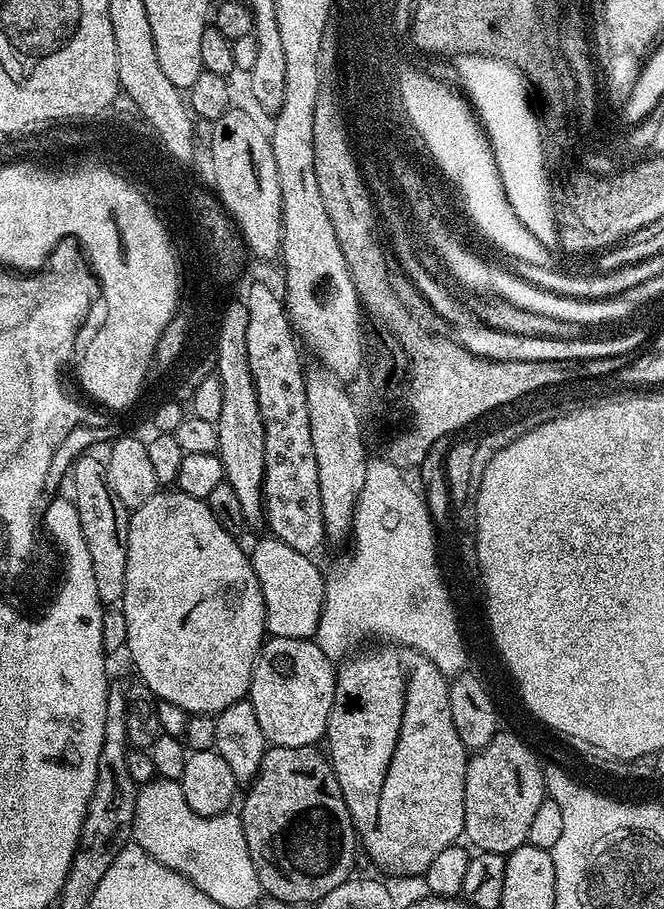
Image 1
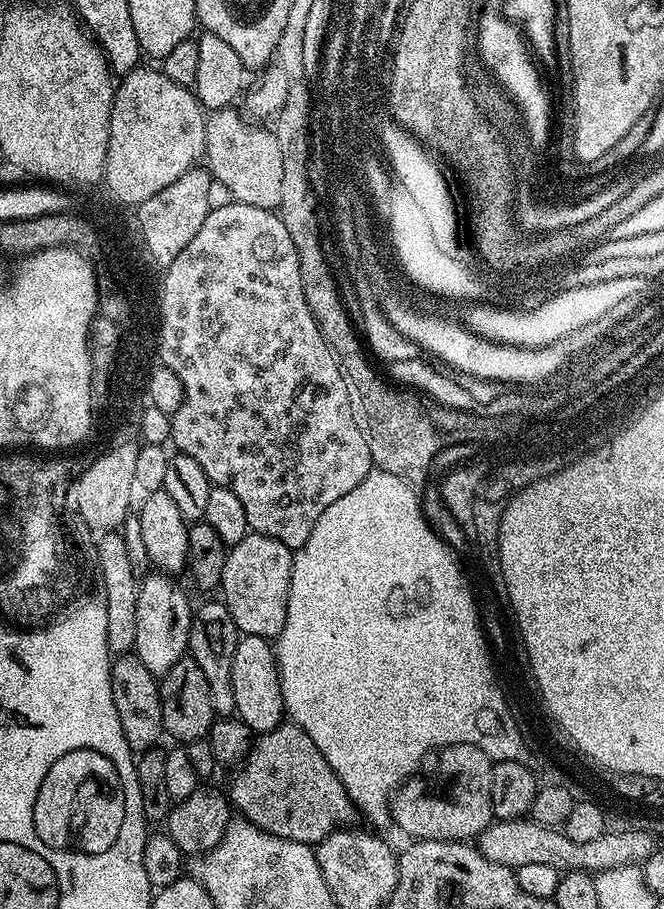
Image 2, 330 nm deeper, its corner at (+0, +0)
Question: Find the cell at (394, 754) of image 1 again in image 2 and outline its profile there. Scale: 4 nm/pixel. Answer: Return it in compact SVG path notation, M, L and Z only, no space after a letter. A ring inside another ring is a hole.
M455 744L439 753L444 789L435 792L421 778L413 778L392 797L392 824L412 840L471 841L493 823L490 802L490 774L493 761L478 746Z

